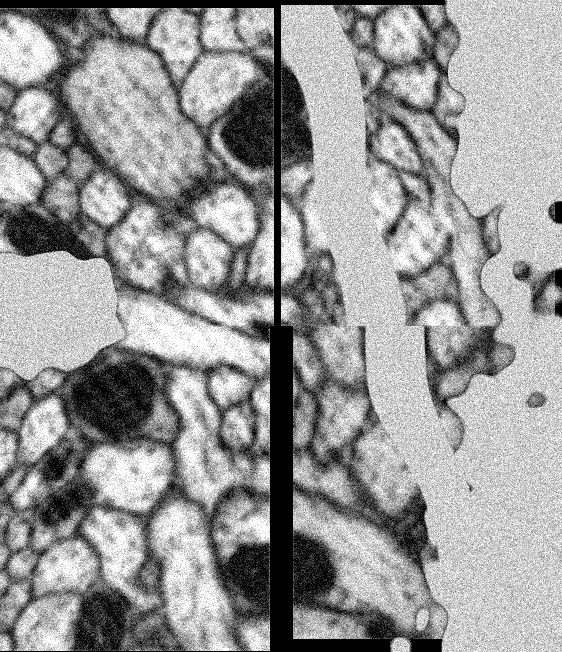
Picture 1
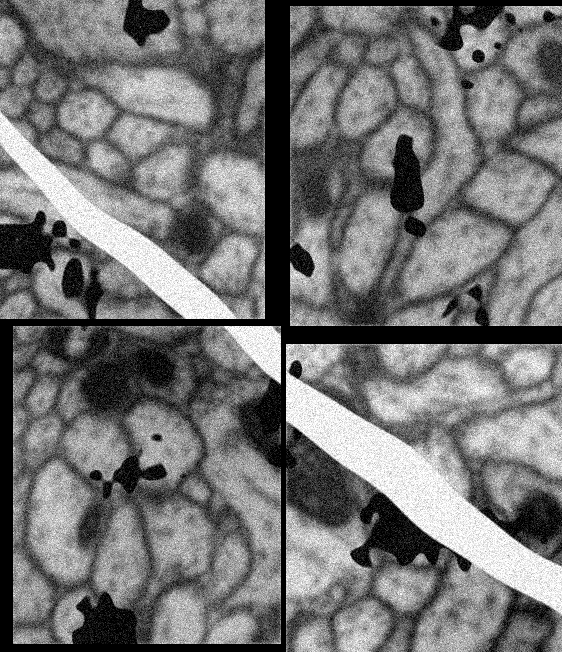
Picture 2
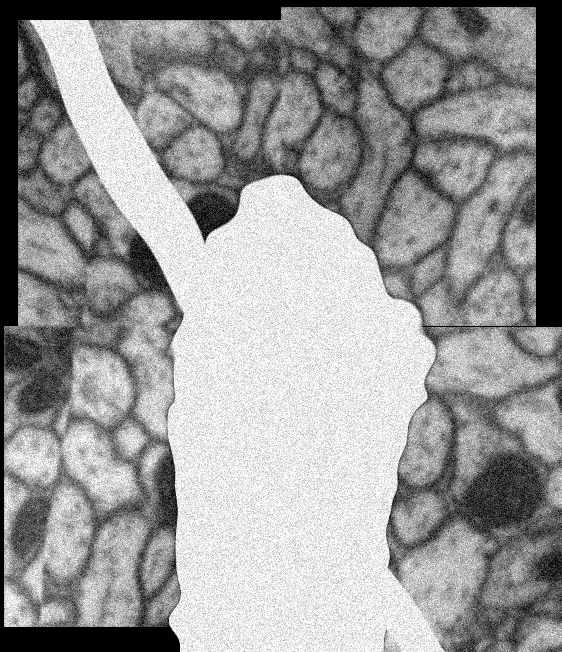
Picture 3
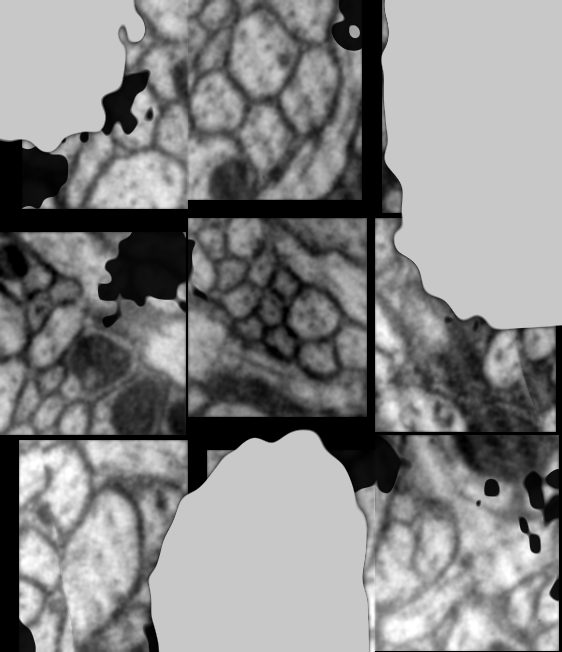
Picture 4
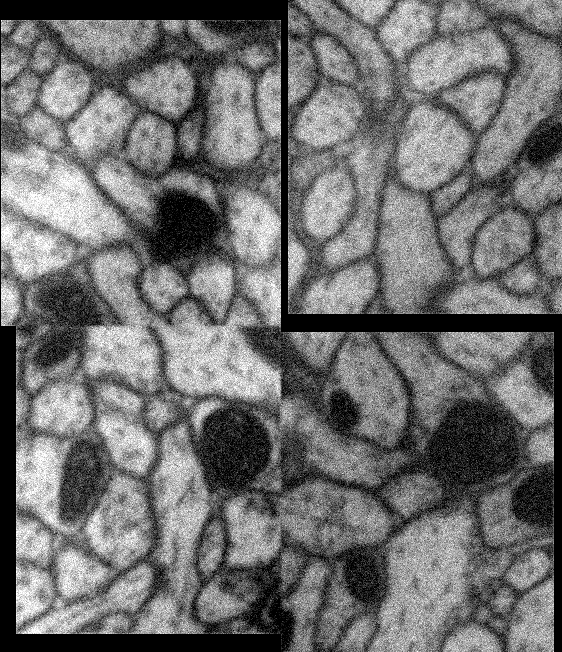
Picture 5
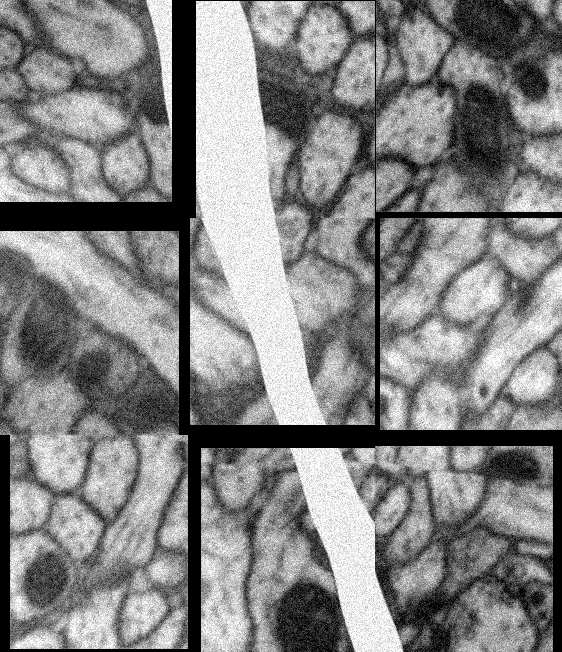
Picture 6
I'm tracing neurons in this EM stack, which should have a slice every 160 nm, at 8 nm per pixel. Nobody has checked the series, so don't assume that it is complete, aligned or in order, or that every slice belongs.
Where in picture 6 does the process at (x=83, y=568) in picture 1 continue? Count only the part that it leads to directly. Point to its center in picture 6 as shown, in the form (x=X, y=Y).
(x=45, y=416)

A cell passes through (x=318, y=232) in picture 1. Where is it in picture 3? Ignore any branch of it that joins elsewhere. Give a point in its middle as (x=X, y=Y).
(x=298, y=109)

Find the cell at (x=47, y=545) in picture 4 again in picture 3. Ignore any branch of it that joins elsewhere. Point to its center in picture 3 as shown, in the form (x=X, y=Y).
(x=417, y=518)

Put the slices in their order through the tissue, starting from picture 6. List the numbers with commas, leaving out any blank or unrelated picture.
6, 4, 2, 3, 5, 1

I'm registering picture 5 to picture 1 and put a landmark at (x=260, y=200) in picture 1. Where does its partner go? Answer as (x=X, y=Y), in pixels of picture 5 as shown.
(x=216, y=81)

